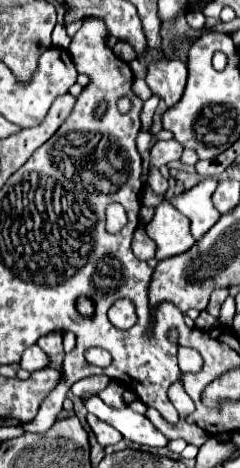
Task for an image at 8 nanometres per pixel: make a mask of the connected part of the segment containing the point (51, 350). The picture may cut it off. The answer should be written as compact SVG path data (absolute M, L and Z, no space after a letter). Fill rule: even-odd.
M47 333L47 335L43 335L43 337L37 341L37 345L39 345L49 357L53 357L53 355L57 355L57 353L63 353L63 345L61 345L61 335L59 335L59 333Z

